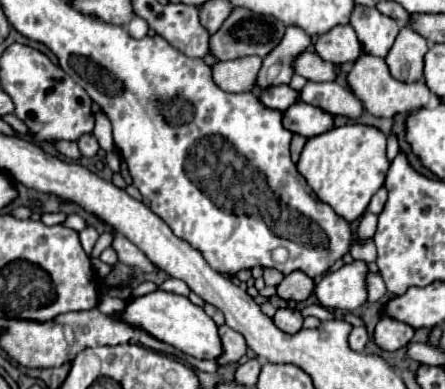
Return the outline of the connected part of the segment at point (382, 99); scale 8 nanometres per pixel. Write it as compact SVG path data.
M361 54L359 60L353 64L351 72L347 74L347 84L351 88L351 92L363 102L365 110L373 116L381 116L381 118L393 118L397 114L403 112L411 112L415 108L427 106L429 104L429 88L423 82L413 82L413 84L405 84L395 80L389 74L389 68L385 64L383 58L371 56L371 54Z

